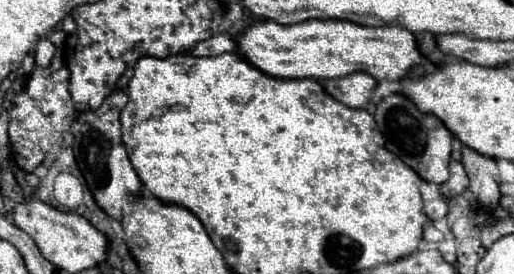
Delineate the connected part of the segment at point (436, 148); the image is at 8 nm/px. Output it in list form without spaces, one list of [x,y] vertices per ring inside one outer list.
[[[392,93],[392,95],[384,97],[378,103],[374,119],[378,123],[378,129],[380,129],[382,137],[384,137],[384,147],[390,153],[394,153],[396,157],[400,157],[424,181],[442,185],[448,179],[448,175],[450,175],[448,167],[450,167],[450,153],[452,153],[452,135],[436,117],[420,113],[410,99],[406,99],[400,93]]]

